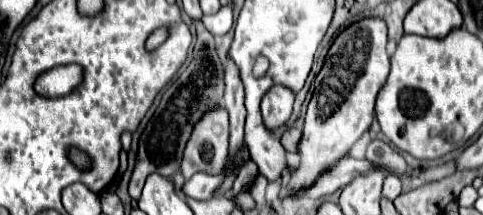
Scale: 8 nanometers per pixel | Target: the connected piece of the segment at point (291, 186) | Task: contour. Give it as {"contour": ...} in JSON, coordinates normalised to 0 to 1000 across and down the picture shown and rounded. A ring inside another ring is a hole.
{"contour":[[[752,88],[743,107],[731,107],[727,126],[710,135],[689,191],[681,256],[673,274],[673,302],[665,340],[652,358],[652,423],[636,498],[627,637],[615,684],[623,749],[619,749],[619,777],[598,786],[598,842],[590,851],[594,916],[611,916],[631,870],[644,870],[681,777],[689,777],[698,749],[718,730],[731,665],[764,600],[768,563],[776,553],[776,516],[772,516],[776,451],[805,349],[805,265],[801,265],[797,209],[801,209],[801,126],[789,88]]]}

